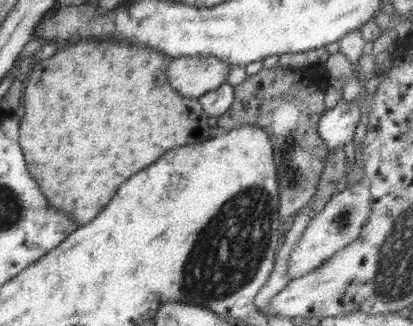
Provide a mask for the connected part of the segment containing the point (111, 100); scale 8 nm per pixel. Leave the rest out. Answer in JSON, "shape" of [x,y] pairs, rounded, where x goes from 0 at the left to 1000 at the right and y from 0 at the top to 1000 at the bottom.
{"shape":[[[201,126],[179,141],[143,147],[136,166],[123,178],[90,190],[73,227],[65,233],[65,264],[58,276],[56,325],[63,325],[63,350],[51,368],[46,393],[46,445],[58,466],[63,485],[63,509],[68,528],[77,540],[87,540],[87,564],[102,589],[102,601],[111,601],[116,626],[126,638],[160,650],[160,663],[169,663],[189,696],[213,687],[242,647],[266,623],[271,595],[286,583],[286,571],[295,558],[305,558],[320,534],[339,528],[344,515],[363,509],[375,491],[383,491],[397,466],[416,460],[416,454],[446,445],[475,445],[506,429],[508,411],[504,393],[504,362],[479,304],[455,301],[431,288],[412,258],[402,236],[400,215],[409,190],[407,172],[392,169],[373,147],[349,147],[334,135],[295,132],[293,126],[254,126],[225,132]]]}

